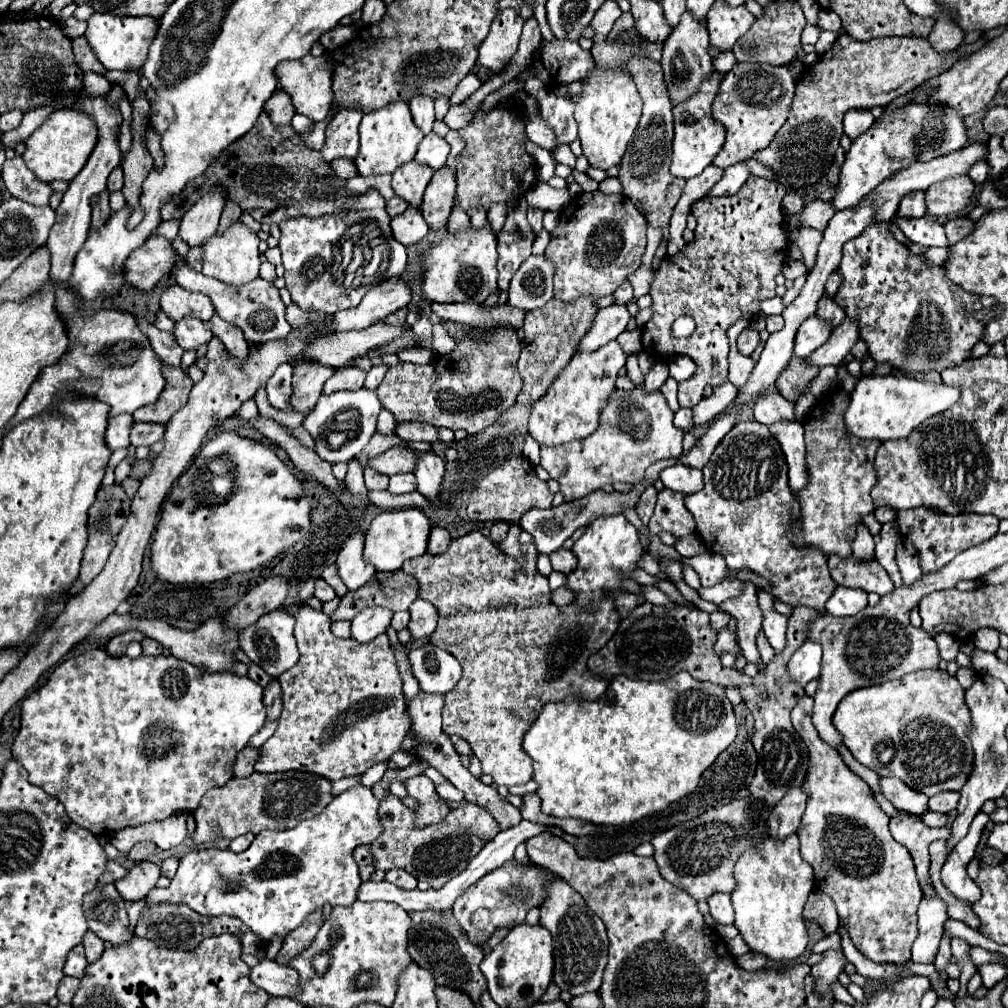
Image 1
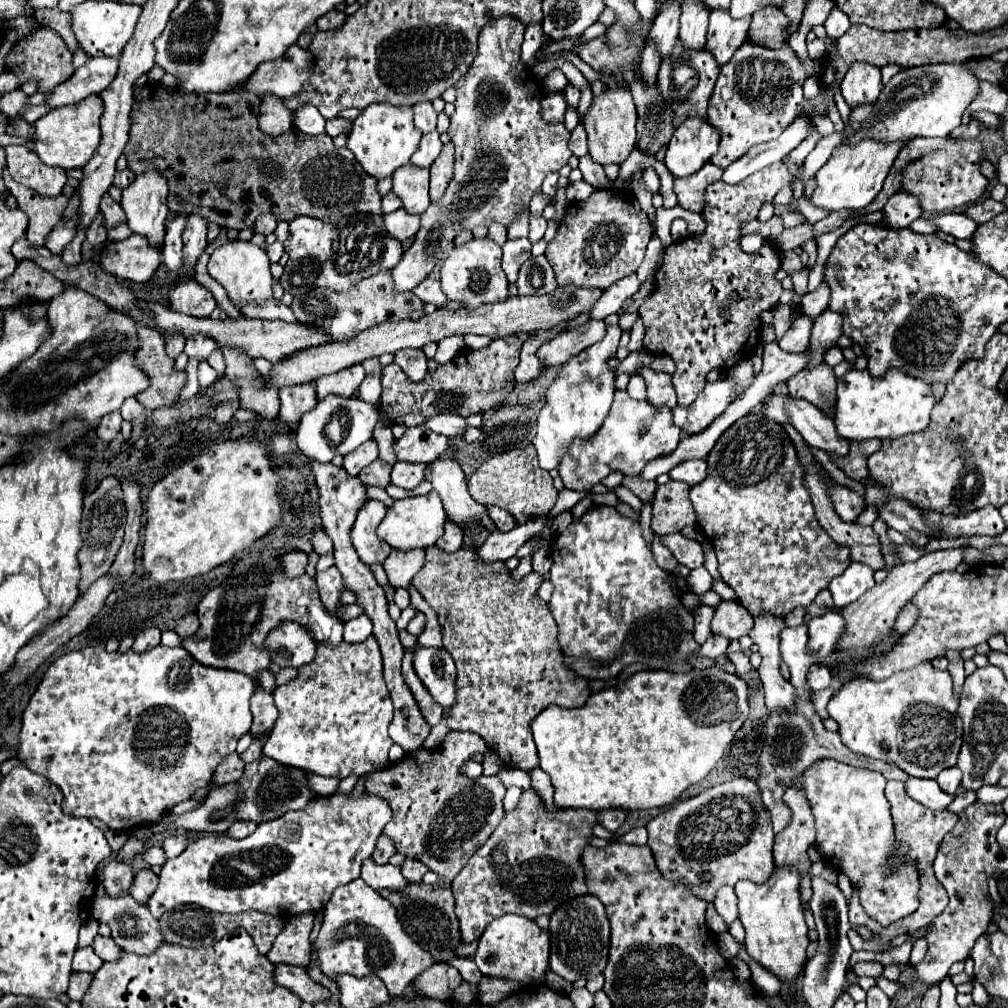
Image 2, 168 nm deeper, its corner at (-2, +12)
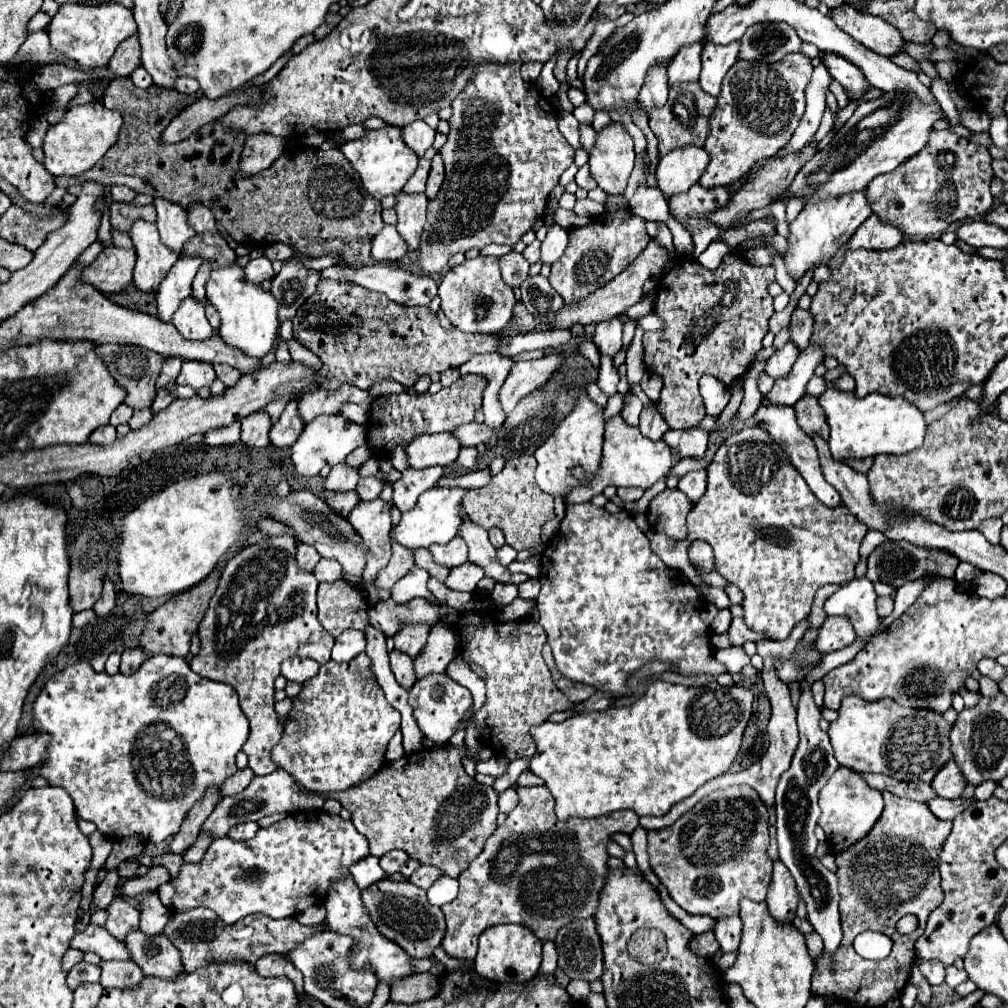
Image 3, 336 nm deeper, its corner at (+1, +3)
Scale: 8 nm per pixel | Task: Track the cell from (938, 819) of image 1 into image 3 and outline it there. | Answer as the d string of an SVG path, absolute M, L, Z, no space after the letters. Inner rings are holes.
M986 781L984 785L978 785L978 787L976 787L976 801L986 801L986 799L990 799L990 797L994 795L994 789L996 789L994 781Z

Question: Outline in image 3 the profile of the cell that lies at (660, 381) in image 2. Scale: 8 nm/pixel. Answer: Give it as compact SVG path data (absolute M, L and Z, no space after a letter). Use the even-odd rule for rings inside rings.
M650 403L644 411L642 411L642 415L640 415L640 431L648 437L648 439L662 439L662 435L670 429L668 427L668 423L664 421L664 417L660 415L660 411L658 411L658 407L656 407L656 403Z

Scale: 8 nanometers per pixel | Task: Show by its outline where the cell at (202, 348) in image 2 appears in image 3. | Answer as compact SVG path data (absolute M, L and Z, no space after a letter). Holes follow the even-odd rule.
M184 361L182 363L182 371L176 379L178 385L188 385L188 387L210 387L214 381L216 373L212 369L210 363L202 363L202 361Z

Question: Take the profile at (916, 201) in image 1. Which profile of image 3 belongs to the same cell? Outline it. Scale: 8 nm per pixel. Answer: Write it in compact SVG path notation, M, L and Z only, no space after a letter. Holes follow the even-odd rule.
M872 213L862 223L862 229L858 229L858 233L854 233L850 241L830 261L830 267L838 267L848 249L860 249L860 247L862 249L894 249L894 245L902 243L902 239L904 239L904 231L900 227L894 227L894 223L888 223Z

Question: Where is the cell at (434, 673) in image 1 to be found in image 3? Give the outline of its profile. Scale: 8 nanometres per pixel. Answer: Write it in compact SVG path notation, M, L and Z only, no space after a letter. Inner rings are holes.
M428 673L426 677L422 677L414 683L414 687L410 689L408 703L412 705L414 719L420 727L420 731L426 735L426 739L430 739L434 743L448 743L452 733L458 729L458 723L460 723L464 711L470 707L472 695L468 689L458 685L446 673Z

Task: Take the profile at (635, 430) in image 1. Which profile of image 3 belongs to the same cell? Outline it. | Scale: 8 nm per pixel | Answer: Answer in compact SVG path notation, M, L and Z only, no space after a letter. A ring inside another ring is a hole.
M614 415L612 419L606 421L606 433L604 433L604 453L602 461L594 473L594 477L588 481L586 471L578 465L572 469L572 475L578 479L578 485L572 487L566 495L566 505L576 505L576 503L588 503L592 497L600 495L604 487L614 485L614 487L642 487L648 489L652 487L658 479L662 479L668 469L672 467L672 449L666 445L664 439L652 441L646 439L638 427L630 427L622 415Z

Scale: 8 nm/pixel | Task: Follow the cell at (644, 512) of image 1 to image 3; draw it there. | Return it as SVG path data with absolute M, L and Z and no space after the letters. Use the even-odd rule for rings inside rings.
M618 487L618 497L622 501L638 501L642 495L644 491L638 487Z

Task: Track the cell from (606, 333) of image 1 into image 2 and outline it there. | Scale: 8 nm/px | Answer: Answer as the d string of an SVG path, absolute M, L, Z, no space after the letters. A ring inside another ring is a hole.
M589 320L589 322L585 322L583 326L579 326L575 330L561 332L559 336L555 336L553 340L545 342L539 348L537 356L541 360L541 366L545 366L545 368L561 366L569 358L577 356L585 348L593 346L595 342L599 342L601 336L605 336L603 320Z

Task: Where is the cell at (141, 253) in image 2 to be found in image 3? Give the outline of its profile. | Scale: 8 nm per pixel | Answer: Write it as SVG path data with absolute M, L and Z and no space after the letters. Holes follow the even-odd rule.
M104 247L102 253L82 271L82 281L90 283L102 293L118 293L132 283L132 271L136 265L134 249Z

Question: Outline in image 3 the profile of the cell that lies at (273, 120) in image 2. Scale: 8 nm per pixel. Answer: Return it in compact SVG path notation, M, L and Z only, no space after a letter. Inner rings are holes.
M256 133L248 137L240 161L242 175L254 175L268 169L282 155L284 145L284 137L274 137L270 133Z

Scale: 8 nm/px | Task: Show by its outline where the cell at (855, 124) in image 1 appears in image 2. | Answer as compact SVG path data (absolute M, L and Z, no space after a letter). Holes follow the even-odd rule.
M865 62L849 64L841 82L841 92L851 108L873 104L881 92L881 70Z

